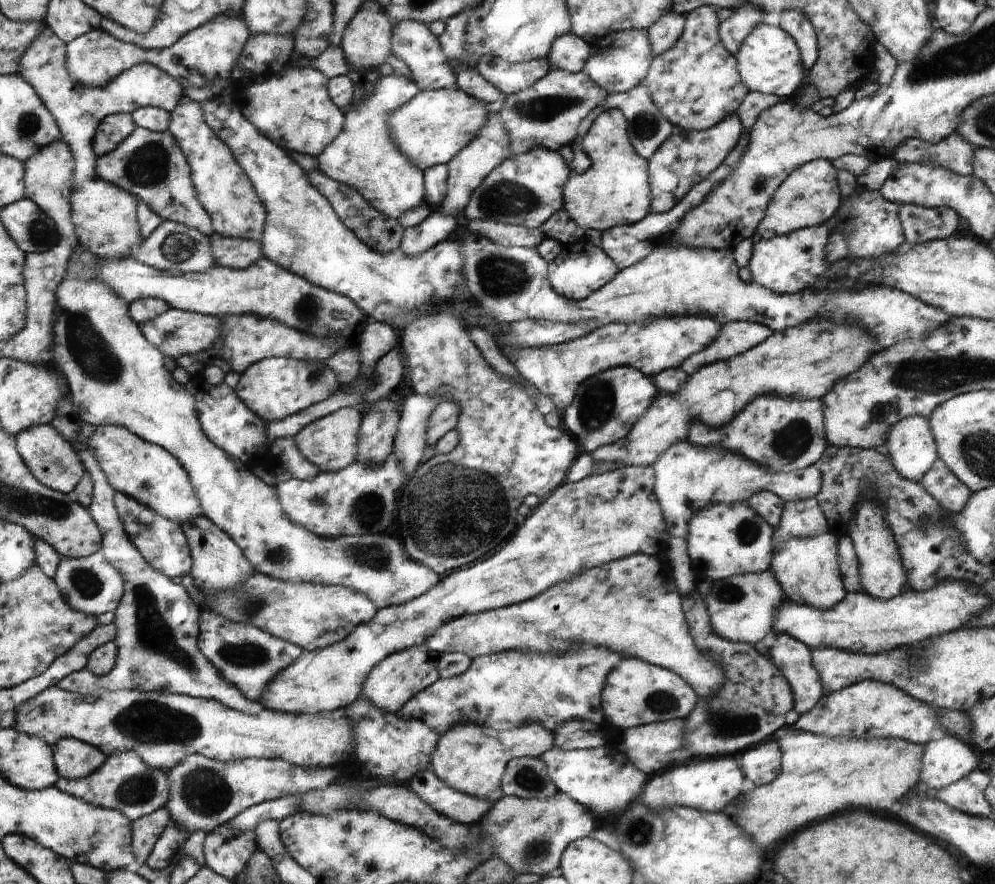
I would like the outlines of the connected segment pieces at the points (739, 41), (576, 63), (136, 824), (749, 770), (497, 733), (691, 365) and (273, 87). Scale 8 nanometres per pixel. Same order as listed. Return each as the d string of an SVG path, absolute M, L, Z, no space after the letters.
M750 4L732 11L732 16L719 25L720 42L735 55L744 44L746 36L749 36L750 32L764 20L765 14L766 12Z
M570 32L556 38L548 59L552 62L552 68L579 73L584 70L591 54L591 44Z
M166 806L147 817L133 821L134 854L136 854L137 866L146 863L152 856L156 844L160 842L168 824L172 821L173 816Z
M767 739L759 745L746 749L740 755L744 776L751 786L766 786L782 772L783 752L775 739Z
M536 721L524 722L510 730L494 730L478 724L458 724L439 736L431 754L431 768L454 790L495 803L503 797L502 780L507 765L518 757L542 757L555 745L554 732Z
M734 321L723 324L717 340L707 349L688 357L680 367L689 377L702 366L712 365L746 353L747 350L766 341L771 334L772 331L767 326L756 324L756 322Z
M290 66L264 82L241 87L235 99L244 111L244 118L255 123L269 139L272 139L272 142L276 143L276 146L288 151L320 157L320 154L323 154L324 150L339 136L343 125L346 124L346 114L343 109L335 105L330 91L327 89L329 81L330 79L323 71L312 68L312 66L302 66L302 68Z

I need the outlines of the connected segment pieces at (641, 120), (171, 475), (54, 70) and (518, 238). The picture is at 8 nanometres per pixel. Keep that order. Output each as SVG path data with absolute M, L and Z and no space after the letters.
M643 84L635 86L634 89L630 89L628 92L610 94L604 98L602 104L598 104L592 112L585 115L578 126L578 136L569 144L572 149L574 158L572 160L572 172L573 174L582 174L590 165L591 161L586 152L582 150L582 140L586 136L586 132L596 118L598 114L604 112L607 108L614 108L623 111L624 118L627 119L628 134L630 135L631 146L635 147L635 150L643 156L645 159L649 159L656 150L663 145L670 138L670 135L676 130L673 124L662 116L662 112L658 110L658 106L652 102L652 96L650 96L650 90Z
M116 425L97 426L87 442L94 446L102 470L108 474L108 480L118 492L133 496L180 524L207 516L190 472L170 450L134 434L129 428Z
M46 27L39 40L23 58L20 73L47 103L63 130L63 140L66 140L76 158L75 184L92 180L98 176L99 154L95 149L95 138L100 125L115 114L134 114L142 107L158 107L173 113L183 102L183 84L168 71L153 64L139 64L132 70L127 70L112 80L106 88L90 88L74 80L69 62L69 46L50 27Z
M490 219L471 220L467 226L472 234L480 234L504 246L537 247L546 239L541 228L532 230L522 225L508 225Z

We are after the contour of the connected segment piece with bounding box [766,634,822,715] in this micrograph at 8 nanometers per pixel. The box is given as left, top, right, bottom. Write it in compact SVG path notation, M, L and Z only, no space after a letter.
M771 634L768 657L787 677L795 695L794 712L806 714L816 708L814 704L822 696L820 674L812 663L812 652L799 639L788 634Z

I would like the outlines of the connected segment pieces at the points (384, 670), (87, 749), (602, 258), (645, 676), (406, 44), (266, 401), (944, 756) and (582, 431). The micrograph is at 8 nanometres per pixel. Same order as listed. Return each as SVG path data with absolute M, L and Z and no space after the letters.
M425 644L391 654L371 670L366 685L363 687L364 698L370 700L374 706L380 707L380 710L384 710L384 712L398 713L406 701L410 701L416 694L424 692L425 688L441 677L438 676L439 666L436 666L438 656L441 654L428 650Z
M64 738L53 749L60 776L67 779L88 778L108 762L103 750L79 738Z
M595 237L590 240L582 239L577 243L563 244L560 254L552 262L547 263L547 270L550 273L548 280L554 292L568 300L588 298L590 294L606 286L620 272L616 262L612 262L612 258L595 245Z
M624 658L626 658L626 662L620 662L608 673L607 684L602 690L605 722L609 722L616 730L623 730L660 721L674 721L688 718L688 715L695 709L696 702L699 701L699 697L691 684L687 683L675 671L647 663L643 659Z
M402 20L394 22L395 28L392 34L392 55L402 60L412 76L414 83L420 91L444 89L454 90L454 72L448 64L448 58L444 56L442 50L438 50L438 38L434 38L434 34L426 28L422 22L416 20Z
M270 357L251 365L241 375L236 389L248 410L271 423L310 408L311 405L330 397L340 386L336 372L330 366L322 364L322 361Z
M954 736L927 741L922 755L920 782L940 790L974 772L978 758L972 748Z
M619 366L588 377L576 393L576 398L568 408L561 412L562 427L576 438L585 453L594 452L601 446L611 445L622 440L640 416L654 404L656 388L643 371L632 366Z

